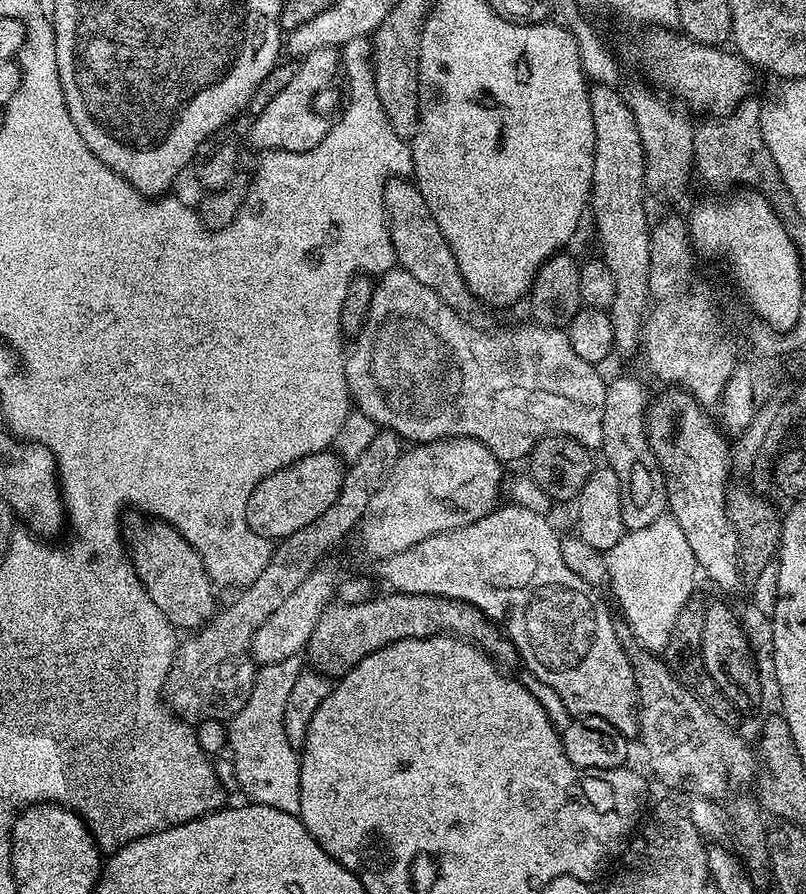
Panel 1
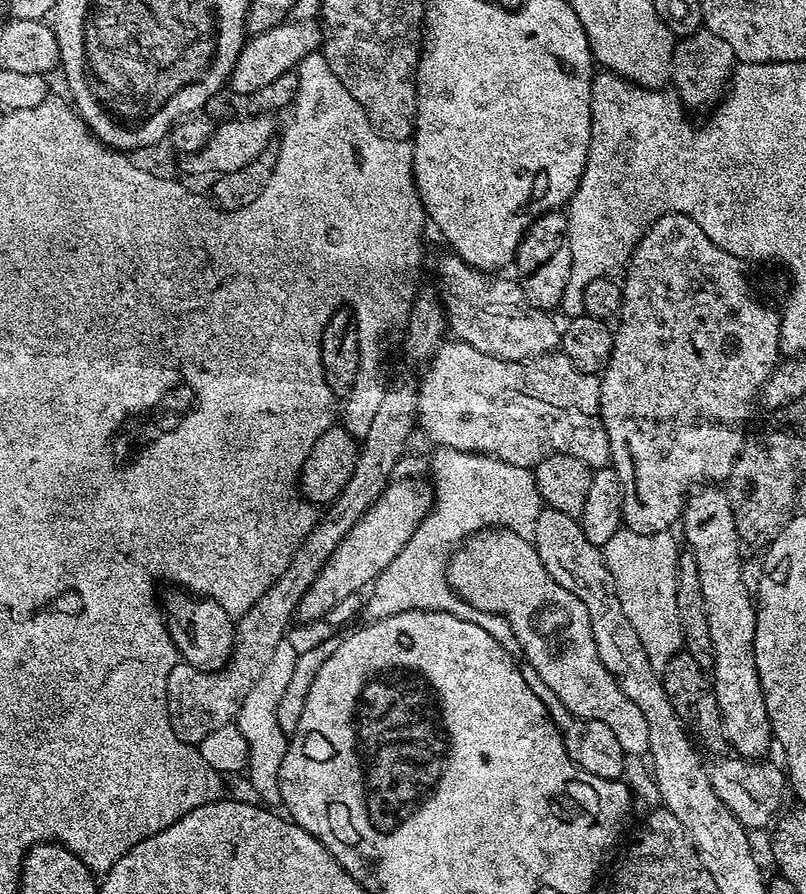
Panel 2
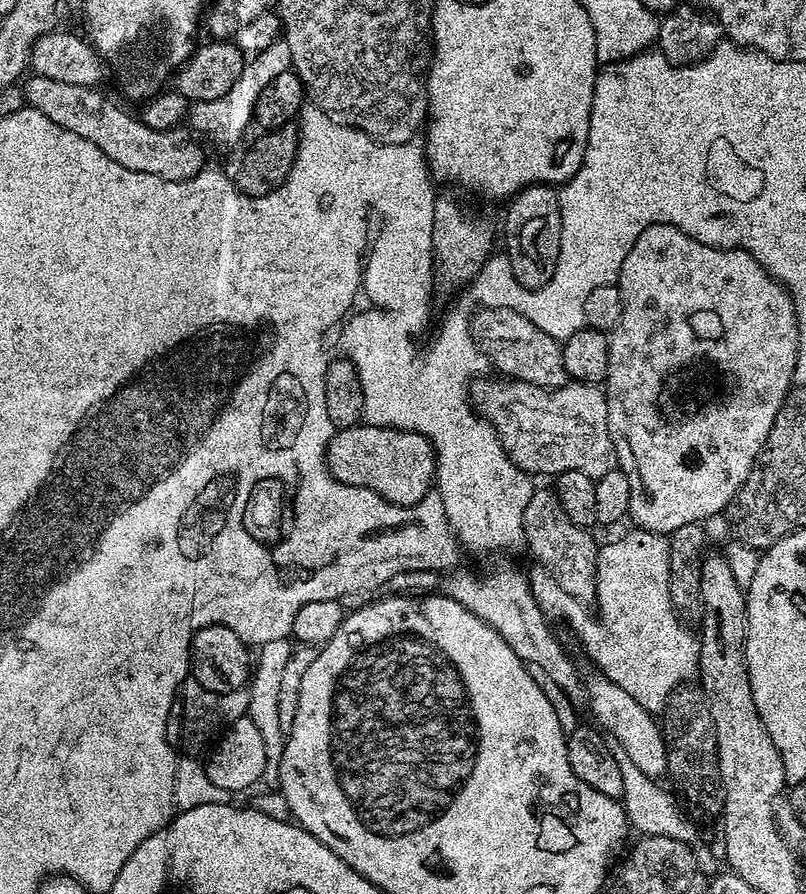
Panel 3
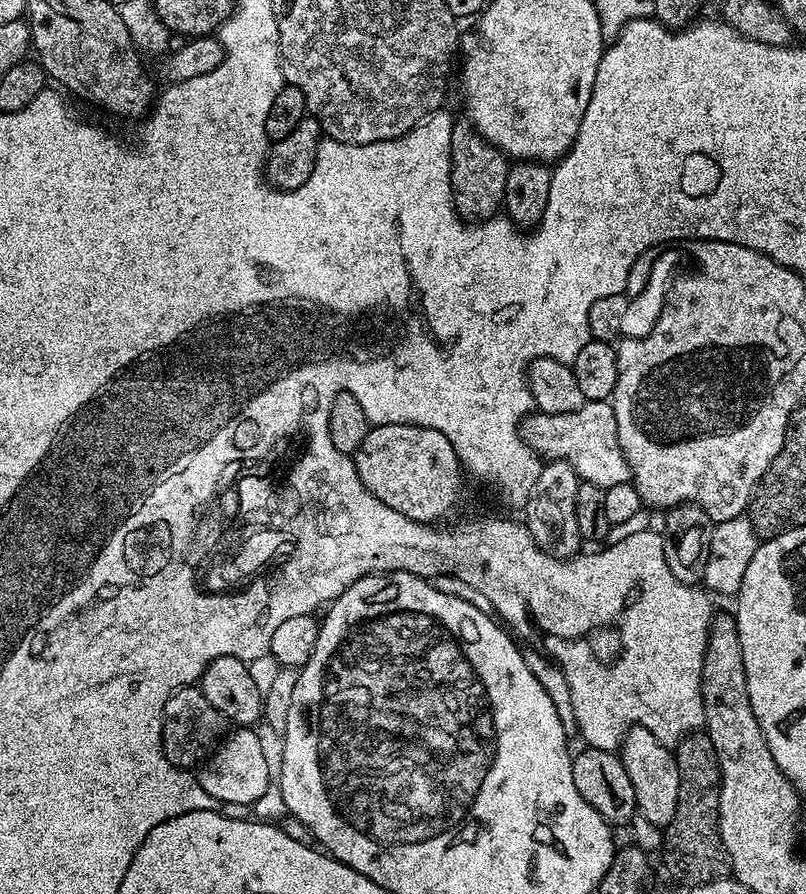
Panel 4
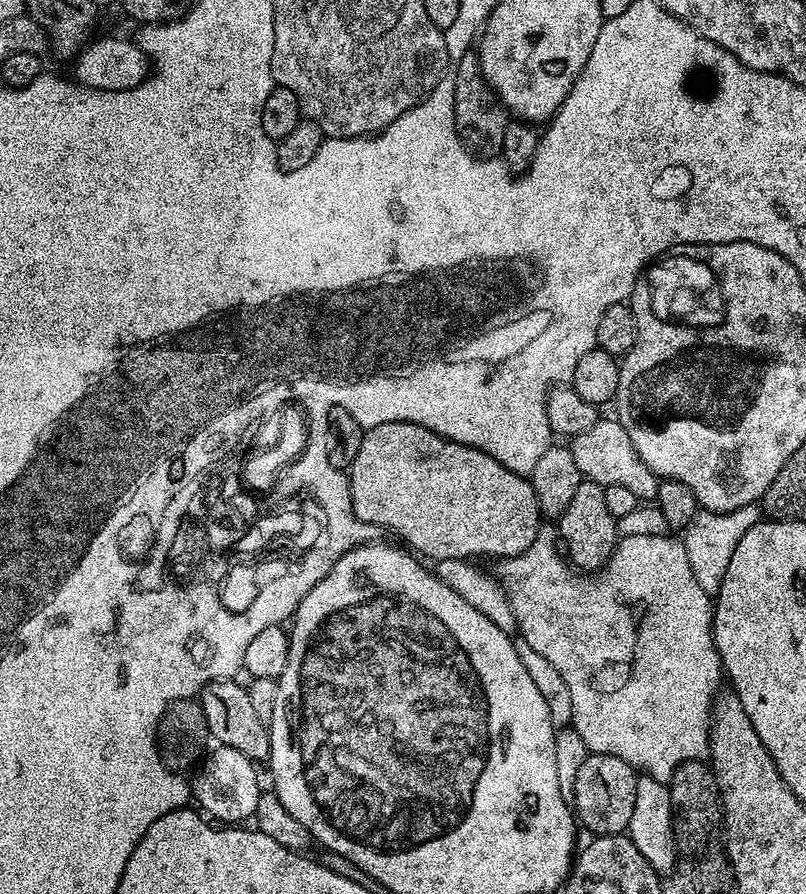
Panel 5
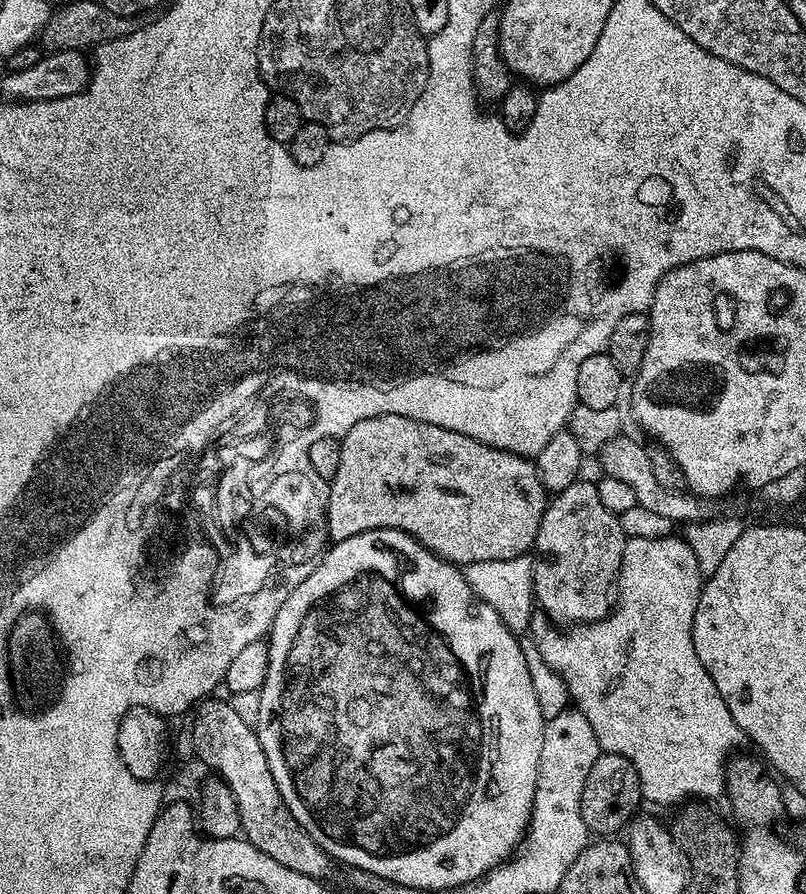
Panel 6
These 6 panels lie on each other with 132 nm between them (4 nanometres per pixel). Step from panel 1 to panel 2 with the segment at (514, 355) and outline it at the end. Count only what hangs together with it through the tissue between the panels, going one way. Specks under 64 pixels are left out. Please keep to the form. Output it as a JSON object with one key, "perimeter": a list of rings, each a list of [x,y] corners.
{"perimeter":[[[448,338],[433,354],[432,359],[427,361],[427,368],[428,373],[425,374],[424,380],[422,376],[418,384],[416,414],[419,431],[421,433],[424,431],[433,440],[433,445],[463,452],[477,452],[480,456],[492,456],[496,460],[510,462],[510,466],[522,466],[530,469],[535,469],[536,464],[542,462],[542,458],[546,458],[550,454],[570,454],[574,458],[582,458],[582,462],[586,462],[593,470],[605,467],[609,463],[610,442],[606,438],[604,423],[600,421],[600,376],[578,370],[578,366],[574,366],[574,362],[570,362],[570,358],[566,358],[563,351],[549,352],[548,355],[538,356],[535,360],[503,360],[494,358],[490,354],[482,354],[482,350],[474,350],[474,346],[461,340]]]}

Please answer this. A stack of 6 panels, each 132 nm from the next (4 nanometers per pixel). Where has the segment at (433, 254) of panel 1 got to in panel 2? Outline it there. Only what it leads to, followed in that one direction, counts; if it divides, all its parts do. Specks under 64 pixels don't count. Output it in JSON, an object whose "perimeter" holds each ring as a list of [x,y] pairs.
{"perimeter":[[[455,254],[447,255],[436,260],[435,283],[438,285],[440,303],[444,305],[447,327],[455,339],[474,346],[474,350],[482,350],[482,354],[490,354],[503,360],[535,360],[538,356],[546,356],[560,348],[562,332],[558,324],[556,328],[549,313],[538,310],[530,306],[530,302],[526,302],[526,294],[522,294],[515,279],[503,280],[503,275],[480,272],[462,262],[462,258]]]}

